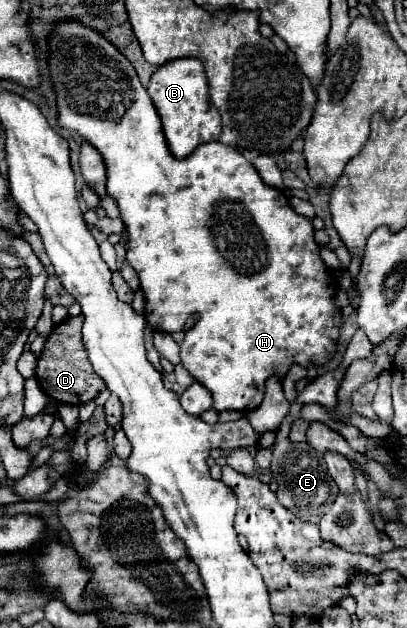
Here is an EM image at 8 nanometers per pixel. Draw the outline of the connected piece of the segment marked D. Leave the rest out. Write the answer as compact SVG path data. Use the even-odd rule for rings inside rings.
M76 316L76 318L68 318L66 322L58 324L52 330L52 334L48 336L44 350L38 358L36 378L42 386L42 390L46 392L46 396L52 398L52 402L56 402L56 404L82 406L82 404L94 400L106 388L102 378L98 378L98 374L94 374L94 370L88 362L86 348L82 346L82 322L84 322L84 318Z

